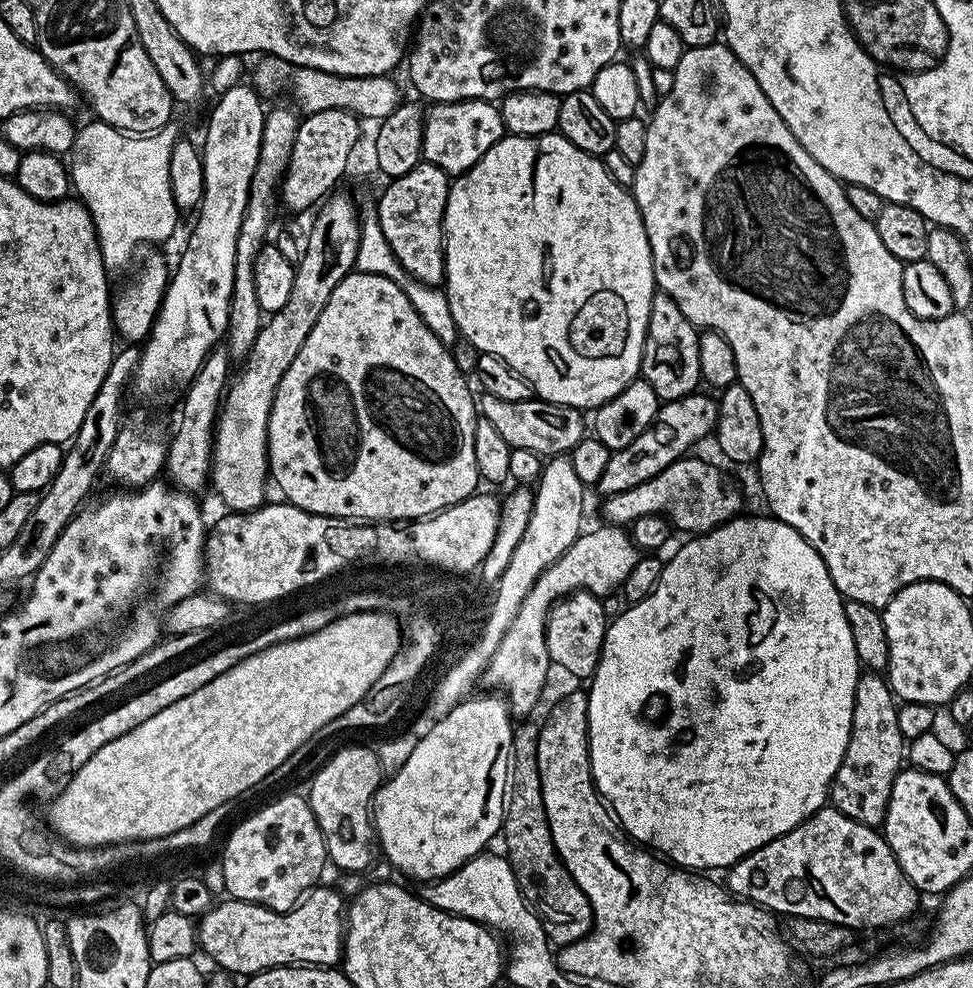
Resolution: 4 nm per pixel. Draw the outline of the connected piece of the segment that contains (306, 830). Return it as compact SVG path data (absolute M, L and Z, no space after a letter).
M284 796L261 812L248 816L228 836L222 861L225 866L225 893L233 900L261 904L275 912L296 907L309 890L317 887L328 851L324 835L307 799Z

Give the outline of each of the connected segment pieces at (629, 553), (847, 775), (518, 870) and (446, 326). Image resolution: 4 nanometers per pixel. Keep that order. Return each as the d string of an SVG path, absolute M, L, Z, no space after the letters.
M605 523L603 527L592 529L589 527L587 530L581 531L580 536L574 542L574 546L570 546L570 550L566 550L566 554L562 554L562 558L558 558L558 562L551 564L540 575L538 582L534 582L530 594L526 594L526 598L522 600L522 606L518 608L518 614L514 616L514 622L508 627L498 650L494 650L490 662L484 667L482 684L488 687L485 689L499 690L503 693L513 717L527 717L531 713L528 711L539 702L540 695L544 692L544 683L548 680L548 668L550 669L547 637L548 618L556 601L581 590L593 592L594 595L601 598L607 597L607 592L612 592L615 588L617 591L623 585L625 578L630 574L630 570L634 570L634 566L640 561L641 549L637 548L631 535L623 527L609 523Z
M861 671L854 694L854 714L852 715L852 733L846 746L846 754L838 766L836 776L830 789L831 807L842 814L865 824L867 828L879 829L888 813L888 803L896 776L902 771L902 761L906 756L906 741L898 730L897 697L894 695L887 679L879 671Z
M532 718L515 725L512 734L512 763L508 769L508 785L504 791L502 833L509 851L508 861L512 864L524 901L542 922L549 941L553 945L563 946L578 942L593 931L592 907L578 882L574 882L570 870L566 870L552 841L538 770L539 733L540 724L532 721Z
M375 211L363 213L360 225L360 249L356 252L354 268L358 272L369 272L390 278L404 291L406 298L410 298L410 306L414 306L414 310L418 310L422 322L426 322L428 329L444 344L455 345L454 342L458 340L458 333L454 314L450 314L447 295L439 287L419 284L417 280L413 280L404 271L404 267L400 265L398 258L394 258L394 254L390 250L390 242L386 242L386 234L382 234L380 218Z

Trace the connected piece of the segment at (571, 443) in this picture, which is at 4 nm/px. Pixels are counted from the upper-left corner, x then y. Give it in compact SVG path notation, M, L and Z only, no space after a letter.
M487 394L481 397L478 400L479 415L486 422L491 422L498 429L498 434L502 434L502 438L506 438L506 442L512 448L534 450L541 458L551 458L571 453L572 448L578 446L578 442L586 435L585 413L579 408L551 404L549 400L539 398L505 402L502 398L494 398Z

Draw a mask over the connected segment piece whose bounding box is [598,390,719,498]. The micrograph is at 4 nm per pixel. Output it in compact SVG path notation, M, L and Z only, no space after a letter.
M697 390L691 396L683 396L677 400L661 403L654 422L630 446L613 452L610 462L606 464L606 474L602 474L598 491L601 497L607 498L614 494L622 494L622 490L634 490L634 486L642 486L650 478L662 474L662 470L670 467L675 460L687 457L688 452L699 440L713 435L716 430L716 419L719 407L715 399L703 396L703 391Z

